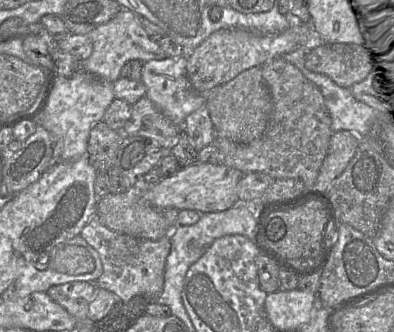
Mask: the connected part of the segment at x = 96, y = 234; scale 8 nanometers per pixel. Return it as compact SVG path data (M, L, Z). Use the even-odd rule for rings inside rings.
M96 214L83 227L80 236L100 255L103 273L95 282L98 288L113 292L119 301L143 296L156 302L164 286L165 264L171 249L169 236L153 241L118 233L102 224Z

